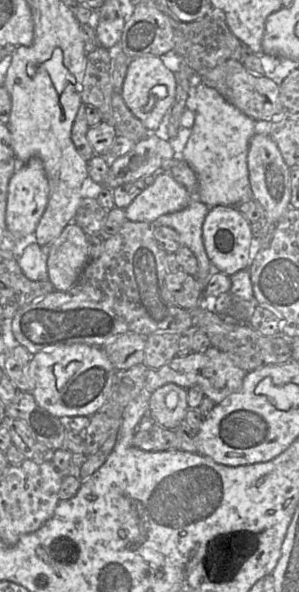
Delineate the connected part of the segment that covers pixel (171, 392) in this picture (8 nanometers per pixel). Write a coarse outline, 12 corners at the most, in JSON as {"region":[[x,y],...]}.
{"region":[[168,383],[151,394],[149,416],[176,430],[190,407],[185,388]]}

